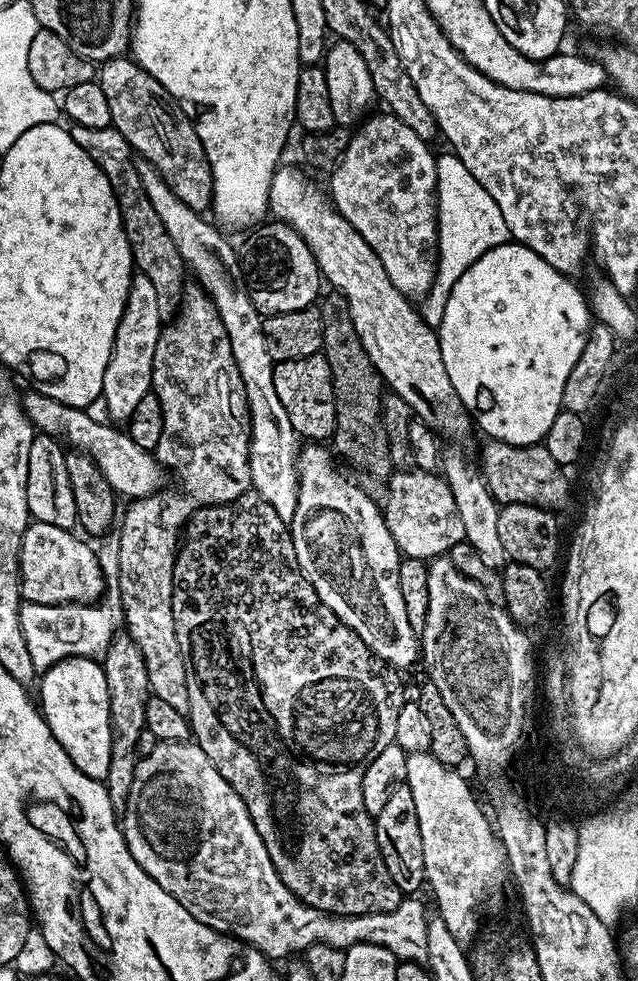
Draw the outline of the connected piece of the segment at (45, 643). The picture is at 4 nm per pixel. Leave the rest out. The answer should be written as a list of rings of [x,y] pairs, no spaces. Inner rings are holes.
[[[112,594],[108,604],[99,606],[92,604],[30,604],[20,605],[20,621],[22,622],[22,638],[26,638],[26,650],[30,650],[30,658],[38,670],[47,670],[55,664],[61,664],[63,660],[69,660],[75,656],[85,656],[87,660],[96,660],[103,657],[104,652],[110,646],[113,636],[124,624],[124,611],[120,609],[119,595]]]

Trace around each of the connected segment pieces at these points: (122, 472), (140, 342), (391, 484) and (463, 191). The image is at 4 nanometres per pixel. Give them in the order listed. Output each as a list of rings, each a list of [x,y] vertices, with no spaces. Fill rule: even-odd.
[[[45,399],[44,413],[40,416],[40,424],[45,433],[55,433],[55,428],[61,428],[64,436],[73,444],[77,453],[84,453],[97,464],[98,470],[106,478],[117,497],[128,496],[132,500],[140,500],[144,496],[154,496],[161,491],[164,484],[165,469],[161,467],[152,452],[142,450],[134,438],[128,436],[127,431],[118,429],[103,419],[94,417],[82,408],[66,408],[58,406],[55,400]]]
[[[139,274],[133,275],[132,285],[128,291],[128,301],[124,304],[124,313],[118,322],[118,330],[114,338],[114,346],[112,347],[112,357],[104,371],[102,378],[102,405],[108,411],[107,419],[112,422],[127,422],[131,420],[134,410],[138,410],[138,402],[142,402],[142,398],[146,398],[150,394],[152,387],[151,372],[153,365],[158,360],[156,355],[156,347],[160,344],[160,319],[162,313],[158,306],[158,290],[154,290],[154,282],[150,282],[150,278]]]
[[[396,470],[387,477],[388,489],[382,499],[384,521],[396,547],[405,557],[431,561],[451,553],[454,546],[465,543],[462,517],[454,502],[447,480],[419,470]]]
[[[453,152],[436,159],[438,272],[455,280],[466,269],[497,244],[507,243],[511,236],[506,220],[502,219],[494,198],[487,194],[466,165]]]

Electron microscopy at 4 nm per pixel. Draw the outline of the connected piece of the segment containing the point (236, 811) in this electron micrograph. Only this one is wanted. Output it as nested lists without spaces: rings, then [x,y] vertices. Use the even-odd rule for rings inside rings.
[[[159,742],[149,756],[137,761],[134,780],[130,786],[130,794],[125,800],[125,807],[122,812],[122,831],[124,840],[127,842],[127,848],[130,850],[134,860],[138,862],[138,864],[146,870],[146,874],[150,875],[150,878],[154,879],[154,881],[158,883],[158,886],[162,887],[162,890],[166,890],[188,914],[193,915],[193,917],[197,919],[198,922],[202,922],[203,925],[210,926],[211,929],[232,935],[246,944],[254,946],[268,959],[287,959],[293,954],[301,953],[312,944],[329,944],[335,948],[347,950],[350,946],[354,946],[358,943],[382,945],[383,948],[390,949],[399,961],[408,960],[422,962],[428,957],[428,921],[430,918],[428,913],[426,914],[425,906],[418,900],[420,899],[419,897],[408,896],[401,899],[399,906],[392,911],[356,916],[335,916],[329,912],[311,908],[309,904],[302,903],[302,901],[289,890],[286,884],[282,882],[277,871],[274,870],[274,864],[271,862],[269,854],[266,853],[265,843],[262,842],[261,835],[258,834],[257,827],[254,826],[253,819],[250,818],[249,811],[246,809],[245,803],[242,802],[241,796],[222,778],[221,772],[210,762],[205,752],[194,742]]]

